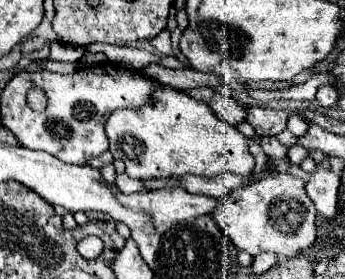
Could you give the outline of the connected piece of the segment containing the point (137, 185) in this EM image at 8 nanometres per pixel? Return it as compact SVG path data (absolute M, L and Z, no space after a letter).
M119 173L119 175L115 177L115 183L117 183L117 187L119 187L123 193L145 191L143 185L141 185L141 181L139 181L139 179L131 179L131 177L127 177L127 173Z

